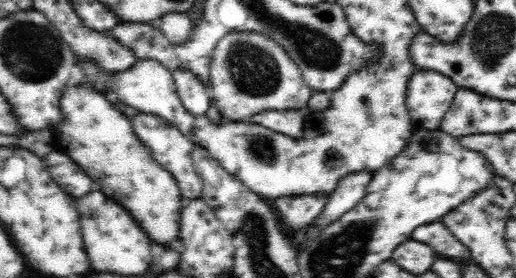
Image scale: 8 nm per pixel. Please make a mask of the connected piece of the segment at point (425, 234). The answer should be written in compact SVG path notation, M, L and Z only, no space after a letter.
M444 221L426 223L412 232L412 240L430 245L436 253L442 253L440 257L456 257L466 259L470 257L470 251L462 244L450 230L444 225Z

